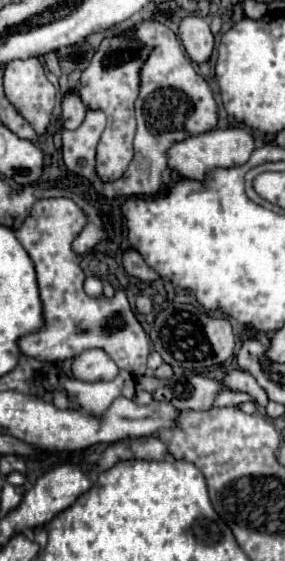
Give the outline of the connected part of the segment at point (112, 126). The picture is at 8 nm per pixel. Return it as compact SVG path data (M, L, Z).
M120 31L116 35L104 37L100 47L82 69L80 83L76 85L82 103L90 105L92 109L102 109L108 117L108 125L98 141L96 151L96 173L102 181L116 181L116 177L122 177L124 169L128 169L132 161L132 139L136 131L134 101L140 93L140 69L144 67L144 61L150 53L152 47Z

